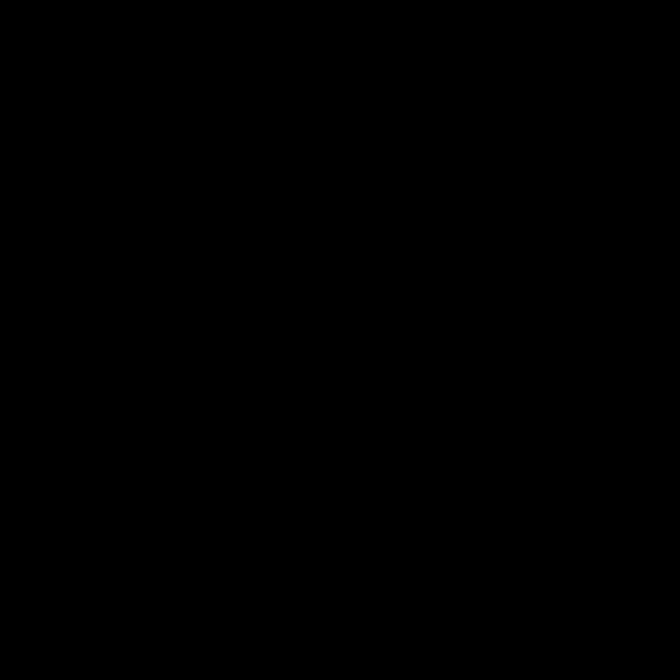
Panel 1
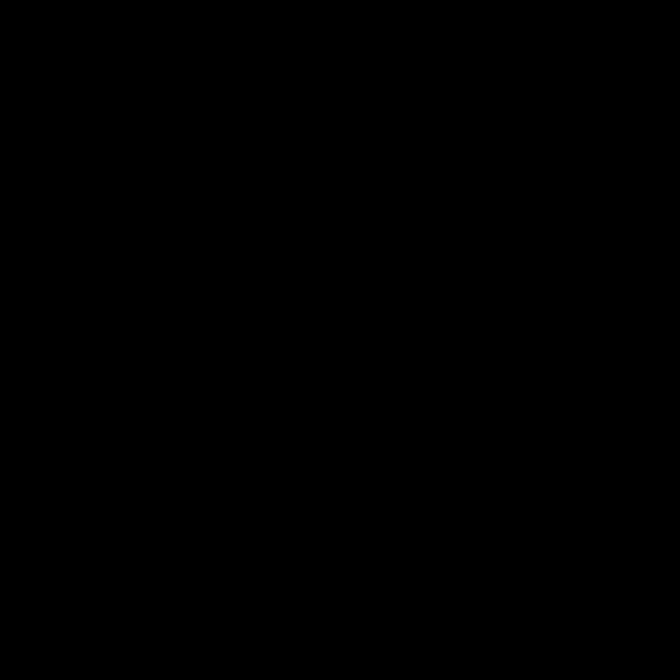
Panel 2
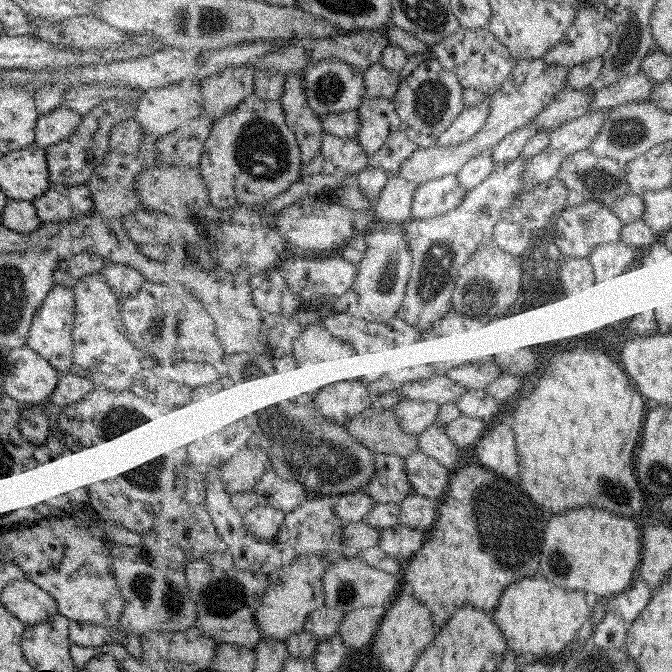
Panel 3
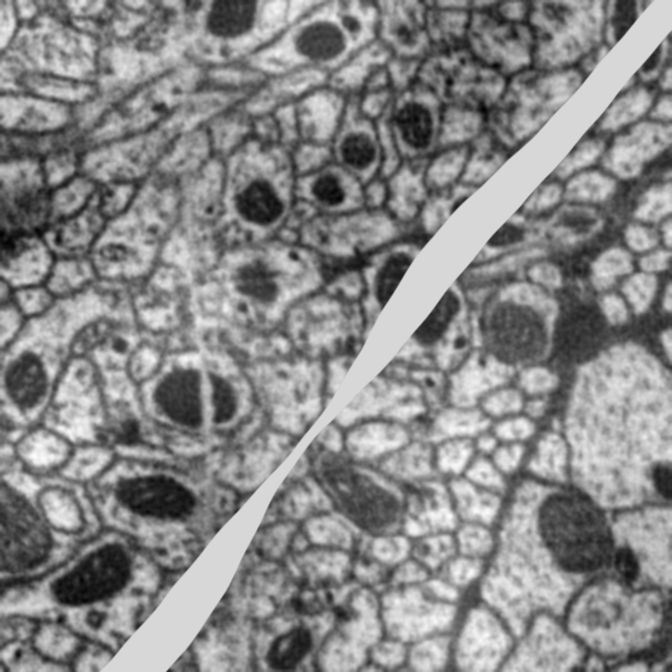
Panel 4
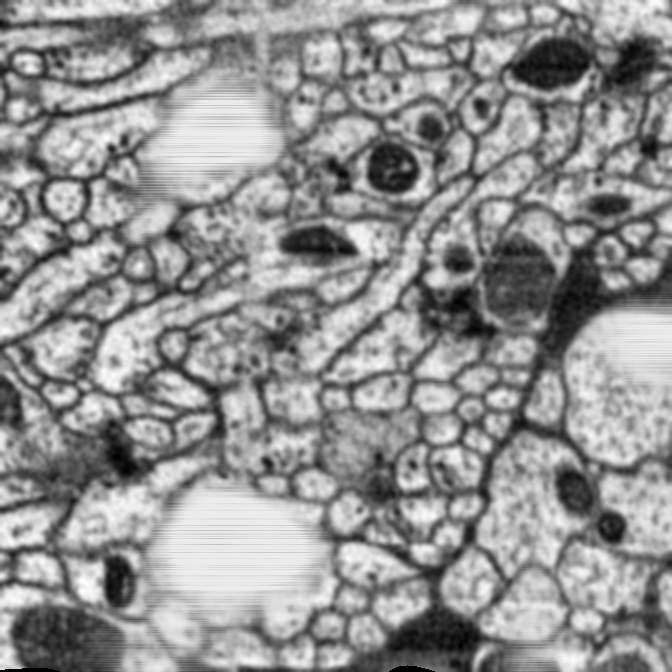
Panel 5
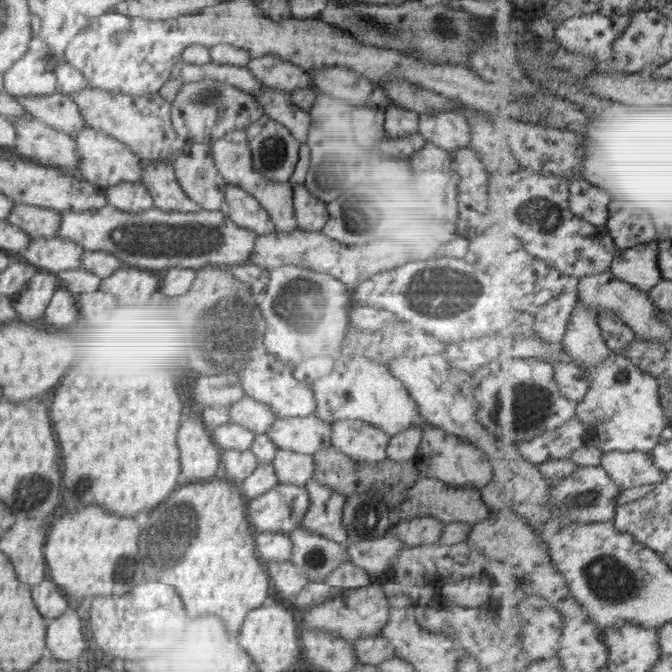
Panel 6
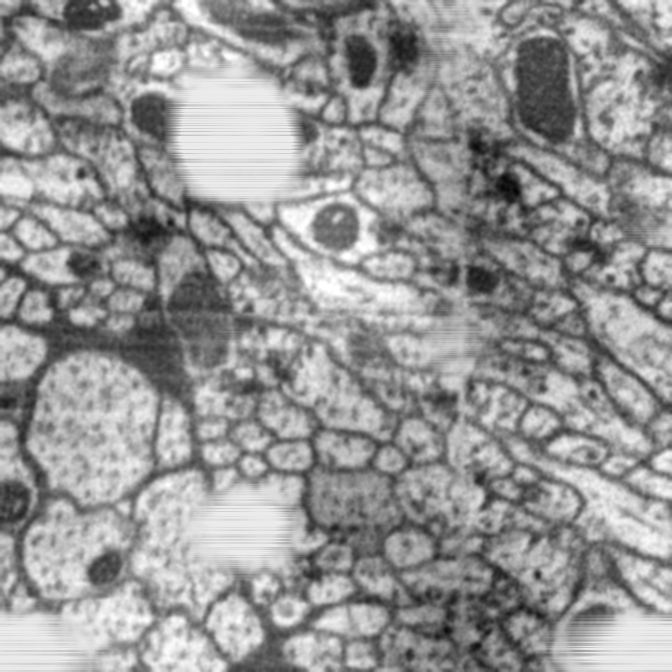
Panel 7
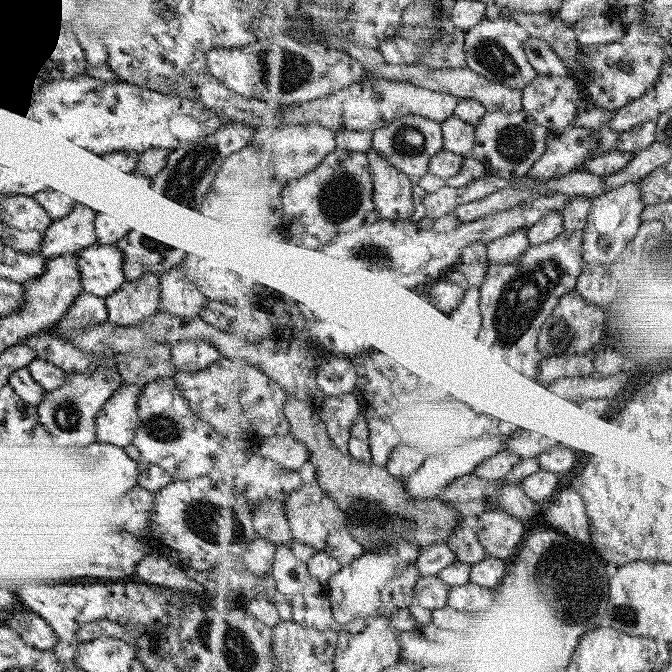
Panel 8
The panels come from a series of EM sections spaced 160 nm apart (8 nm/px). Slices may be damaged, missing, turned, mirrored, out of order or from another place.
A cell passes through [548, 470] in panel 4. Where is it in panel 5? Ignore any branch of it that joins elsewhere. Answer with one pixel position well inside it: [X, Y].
[548, 400]

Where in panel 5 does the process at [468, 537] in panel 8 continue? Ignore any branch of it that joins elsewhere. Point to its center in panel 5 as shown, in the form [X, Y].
[412, 471]

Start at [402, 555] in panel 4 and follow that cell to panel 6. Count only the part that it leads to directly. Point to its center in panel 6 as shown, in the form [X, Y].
[375, 557]

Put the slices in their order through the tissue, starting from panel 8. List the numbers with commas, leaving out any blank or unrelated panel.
8, 3, 4, 6, 5, 7

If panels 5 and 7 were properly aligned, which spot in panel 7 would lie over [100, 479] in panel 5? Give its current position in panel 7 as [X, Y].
[604, 551]

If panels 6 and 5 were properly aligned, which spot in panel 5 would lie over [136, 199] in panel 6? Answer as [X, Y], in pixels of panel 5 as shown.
[623, 164]

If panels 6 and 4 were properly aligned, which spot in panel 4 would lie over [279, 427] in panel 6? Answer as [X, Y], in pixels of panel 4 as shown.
[452, 421]

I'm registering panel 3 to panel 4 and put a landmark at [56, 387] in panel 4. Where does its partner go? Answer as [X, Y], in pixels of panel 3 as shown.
[33, 306]

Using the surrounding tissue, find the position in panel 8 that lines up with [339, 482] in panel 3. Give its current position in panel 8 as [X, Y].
[394, 541]

